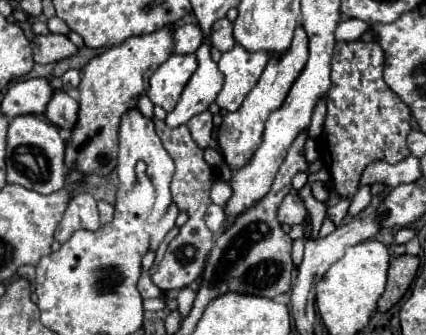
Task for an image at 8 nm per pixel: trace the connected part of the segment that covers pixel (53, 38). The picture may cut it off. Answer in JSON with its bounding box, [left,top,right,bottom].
[32,35,78,63]

